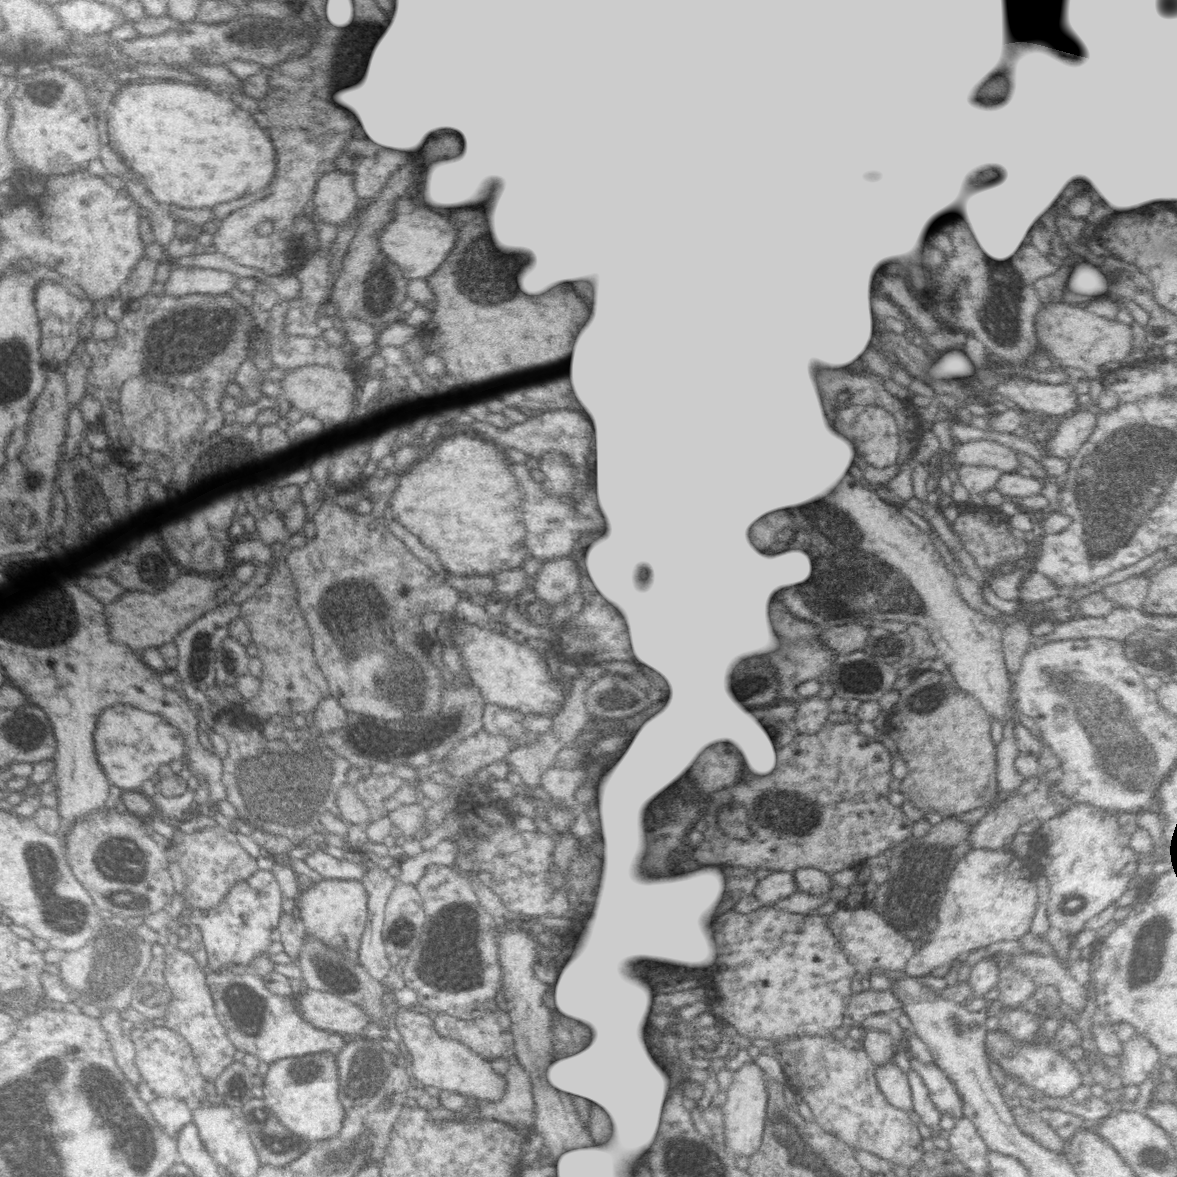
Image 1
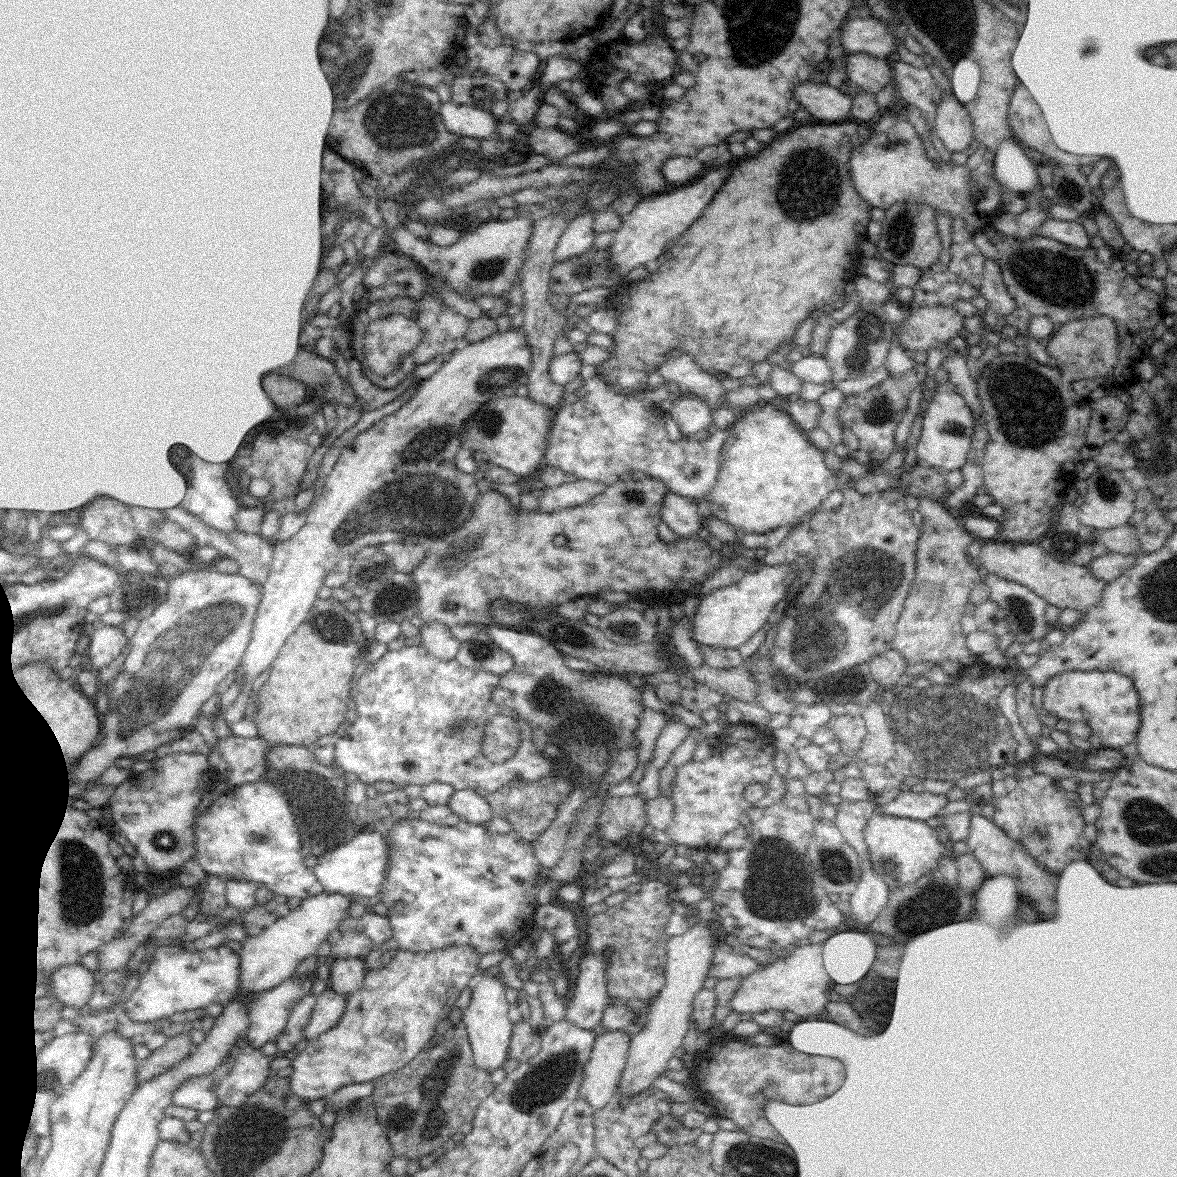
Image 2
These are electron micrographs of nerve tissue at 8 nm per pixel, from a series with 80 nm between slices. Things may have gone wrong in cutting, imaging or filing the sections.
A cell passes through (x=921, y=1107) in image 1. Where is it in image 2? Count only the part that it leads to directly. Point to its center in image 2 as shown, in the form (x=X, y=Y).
(x=295, y=1031)

